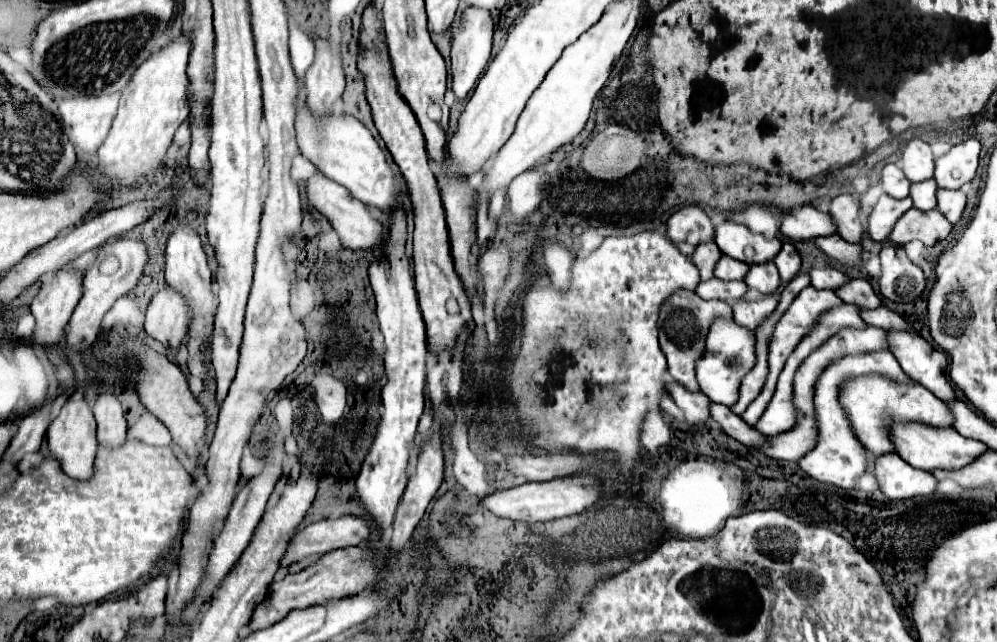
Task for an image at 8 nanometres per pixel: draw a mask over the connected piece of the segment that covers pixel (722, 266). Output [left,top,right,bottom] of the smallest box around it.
[714,256,750,280]

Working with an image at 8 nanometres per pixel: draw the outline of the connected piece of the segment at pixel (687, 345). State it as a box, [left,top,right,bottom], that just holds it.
[660,290,732,392]

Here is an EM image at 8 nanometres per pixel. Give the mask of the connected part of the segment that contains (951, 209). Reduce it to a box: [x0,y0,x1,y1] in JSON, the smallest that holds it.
[938,190,966,224]

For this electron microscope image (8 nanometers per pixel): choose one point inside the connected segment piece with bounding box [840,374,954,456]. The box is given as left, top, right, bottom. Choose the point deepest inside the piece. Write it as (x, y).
(873, 403)

